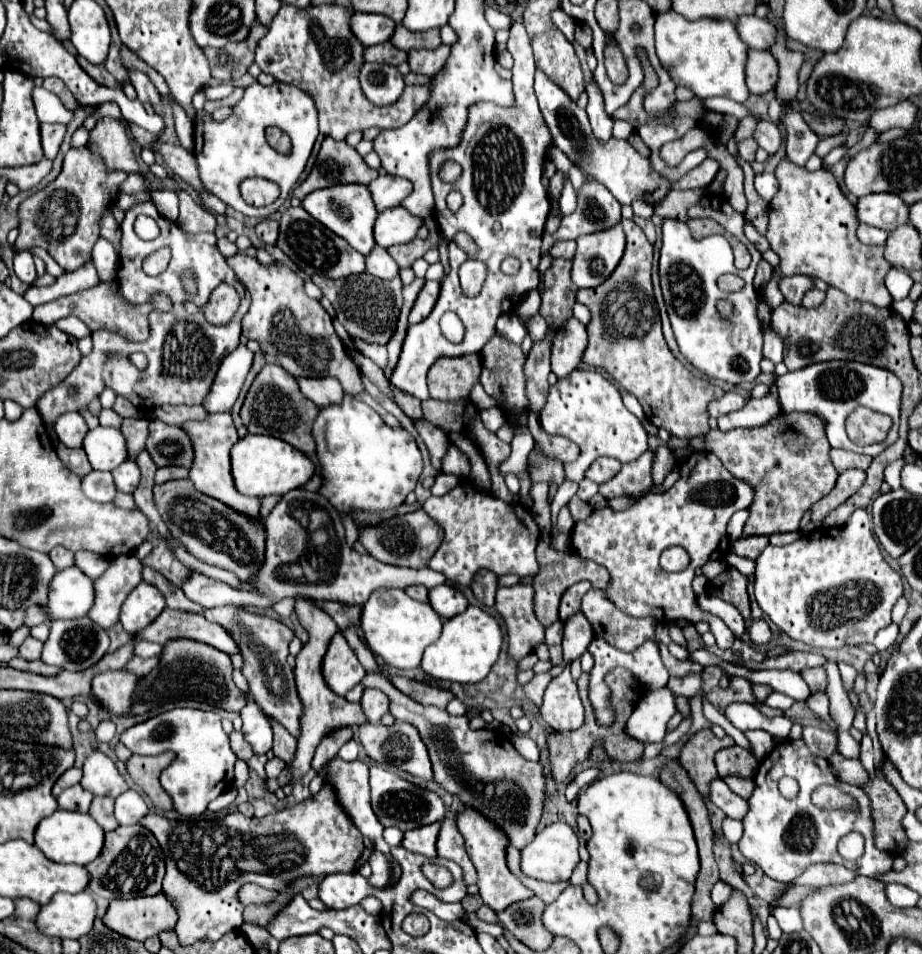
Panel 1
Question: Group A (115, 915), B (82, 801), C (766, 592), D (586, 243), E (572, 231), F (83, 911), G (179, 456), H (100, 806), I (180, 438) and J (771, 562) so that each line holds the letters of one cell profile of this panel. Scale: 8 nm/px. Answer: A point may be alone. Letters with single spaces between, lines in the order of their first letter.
A
B
C J
D
E
F
G I
H

